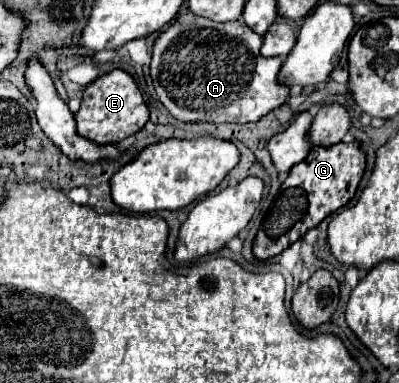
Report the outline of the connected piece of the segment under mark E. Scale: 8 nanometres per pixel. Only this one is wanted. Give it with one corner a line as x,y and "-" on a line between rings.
112,70
92,82
82,96
82,106
74,114
78,124
78,134
96,144
118,144
144,128
148,122
148,108
134,78
124,70

